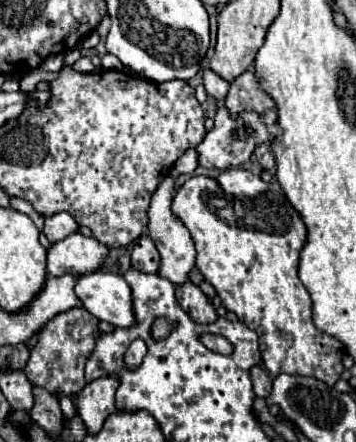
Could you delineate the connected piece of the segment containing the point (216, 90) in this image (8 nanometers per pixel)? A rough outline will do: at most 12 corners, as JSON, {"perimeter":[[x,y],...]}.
{"perimeter":[[205,69],[203,85],[207,95],[225,99],[229,83],[215,71]]}

